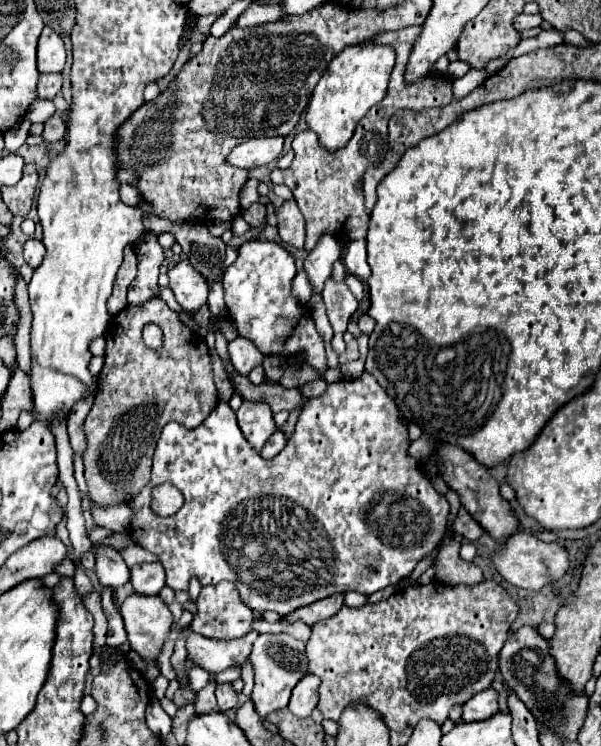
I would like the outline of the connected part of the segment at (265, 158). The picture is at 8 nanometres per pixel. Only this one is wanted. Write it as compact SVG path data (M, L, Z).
M274 136L274 138L252 138L242 144L238 144L232 152L228 162L238 168L258 168L258 166L268 166L270 162L278 160L282 156L282 146L284 138Z

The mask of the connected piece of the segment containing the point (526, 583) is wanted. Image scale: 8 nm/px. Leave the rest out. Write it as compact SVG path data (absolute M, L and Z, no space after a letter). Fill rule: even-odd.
M522 530L518 534L514 534L512 538L508 538L504 548L500 552L496 552L492 560L504 580L508 580L510 584L514 584L518 588L532 590L532 592L542 590L546 584L558 582L570 570L570 558L568 558L568 552L564 546L560 546L556 542L546 544L540 538L536 538L534 534L522 532Z

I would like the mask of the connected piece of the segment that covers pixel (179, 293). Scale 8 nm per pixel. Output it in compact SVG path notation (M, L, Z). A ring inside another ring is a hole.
M186 260L170 268L168 278L170 278L170 288L182 310L194 314L196 310L200 310L200 306L206 304L208 298L206 280Z

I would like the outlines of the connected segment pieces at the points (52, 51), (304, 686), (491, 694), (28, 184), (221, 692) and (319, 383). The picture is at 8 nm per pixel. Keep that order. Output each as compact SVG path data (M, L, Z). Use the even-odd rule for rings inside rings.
M44 26L38 40L38 70L62 72L64 64L66 64L66 50L62 38L50 26Z
M308 672L292 690L292 698L288 704L290 712L298 718L310 716L310 712L318 704L318 688L320 688L320 678Z
M494 688L478 692L478 696L470 698L464 704L462 720L474 722L474 720L486 720L498 712L498 692Z
M26 164L24 176L18 184L14 186L4 186L2 188L2 198L8 206L8 210L14 216L28 216L32 204L34 204L34 190L38 184L38 174L36 174L36 166L34 164Z
M228 682L218 684L218 686L216 686L216 698L218 698L218 706L220 706L220 710L236 708L238 696L236 696L236 692L234 692L232 684L228 684Z
M318 378L318 380L314 380L314 382L304 384L304 386L300 388L300 392L302 392L304 398L316 398L316 396L324 394L326 388L328 388L328 382L326 382L324 378Z

